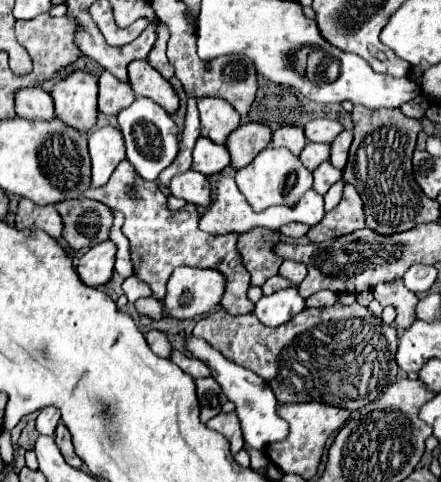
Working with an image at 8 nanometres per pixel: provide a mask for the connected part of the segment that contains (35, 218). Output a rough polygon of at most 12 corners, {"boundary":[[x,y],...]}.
{"boundary":[[22,199],[18,229],[42,229],[60,239],[64,225],[54,205]]}

